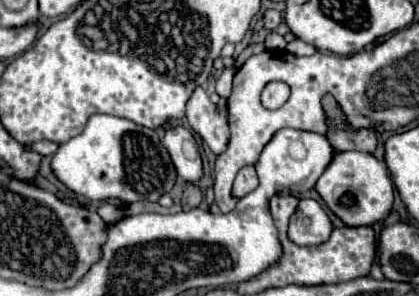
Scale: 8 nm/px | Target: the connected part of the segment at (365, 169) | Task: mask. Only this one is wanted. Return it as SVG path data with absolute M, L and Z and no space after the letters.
M337 151L325 173L319 177L315 189L323 197L327 207L347 227L383 223L389 217L395 199L395 189L389 179L387 167L377 161L371 153L361 151Z

